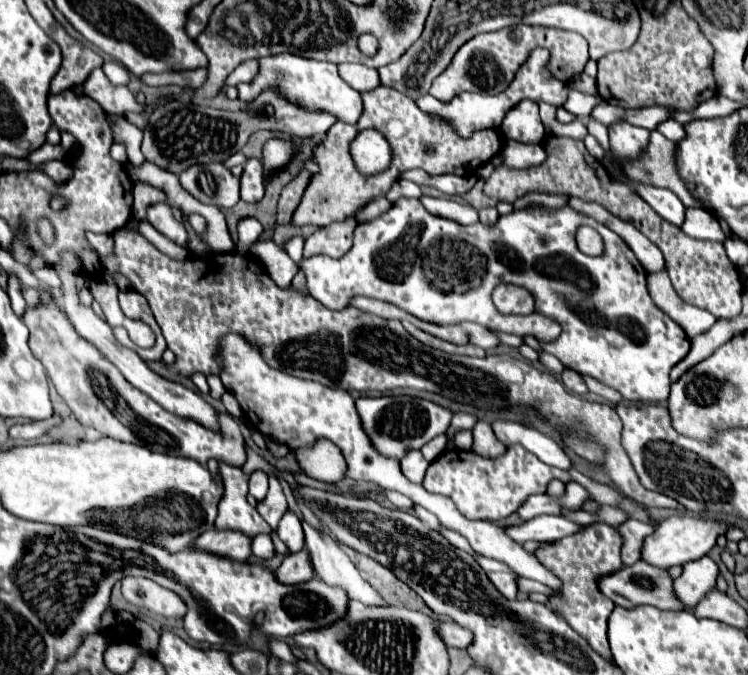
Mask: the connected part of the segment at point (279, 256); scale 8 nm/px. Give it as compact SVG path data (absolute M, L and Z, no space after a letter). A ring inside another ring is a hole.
M272 240L254 242L250 246L250 254L260 256L264 260L268 274L272 276L272 280L278 286L290 286L292 284L292 278L298 272L298 264L292 262L290 256L280 246L276 246Z

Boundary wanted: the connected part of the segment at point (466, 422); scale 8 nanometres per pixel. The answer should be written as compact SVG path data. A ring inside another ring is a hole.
M456 412L454 418L452 418L452 424L450 424L448 432L446 432L446 436L448 436L448 448L454 448L454 442L452 442L454 432L466 430L466 428L470 428L470 424L476 424L476 422L478 422L478 416L474 416L474 414L468 414L468 412Z

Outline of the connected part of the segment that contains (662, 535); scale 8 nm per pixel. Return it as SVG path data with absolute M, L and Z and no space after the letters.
M672 516L668 520L664 520L652 536L648 536L644 540L644 546L642 546L642 560L652 564L652 566L658 566L658 568L670 568L670 566L676 566L676 564L686 564L690 560L698 560L702 556L706 556L718 536L724 536L732 526L726 524L726 522L716 522L716 520L704 520L704 518L692 518L692 516Z

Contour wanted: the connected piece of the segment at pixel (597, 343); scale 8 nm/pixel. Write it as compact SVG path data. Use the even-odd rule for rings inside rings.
M400 198L392 204L392 208L380 218L362 222L354 230L354 246L342 258L330 256L312 256L300 262L300 268L306 276L308 292L326 304L332 310L342 310L350 304L354 296L368 296L376 300L390 302L412 316L432 322L432 324L460 324L460 322L476 322L488 330L516 334L516 336L532 336L540 342L548 342L546 350L556 356L566 368L576 370L578 374L592 376L606 386L616 388L624 400L640 402L662 402L668 400L670 392L670 370L678 364L690 350L690 340L686 332L668 318L648 296L646 290L646 272L640 266L634 252L624 244L622 238L616 236L610 228L604 226L604 244L606 252L600 258L586 256L576 246L576 230L584 224L596 222L590 216L584 216L570 206L564 208L546 208L546 206L528 206L522 210L514 210L506 216L500 216L496 224L488 226L482 222L462 226L454 220L446 220L430 214L418 198ZM510 280L510 284L534 284L530 292L534 292L534 300L538 304L538 312L532 316L504 316L496 310L492 302L492 290L496 284ZM586 292L606 292L606 304L602 306L602 294L586 294Z

